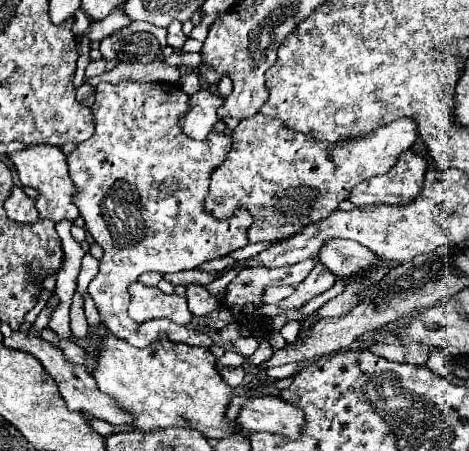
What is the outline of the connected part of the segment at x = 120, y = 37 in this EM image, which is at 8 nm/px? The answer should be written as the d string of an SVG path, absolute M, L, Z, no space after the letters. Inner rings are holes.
M135 21L133 25L105 37L101 41L103 59L121 59L121 61L139 61L149 63L157 59L167 47L167 29L155 27L145 21Z

